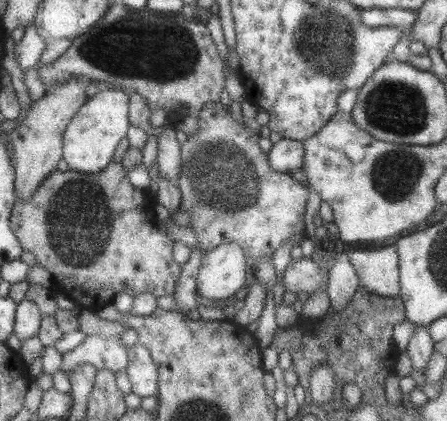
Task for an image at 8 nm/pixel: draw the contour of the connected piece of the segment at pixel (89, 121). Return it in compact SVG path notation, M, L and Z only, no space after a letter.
M107 89L90 98L69 124L64 137L64 158L71 169L98 174L111 165L121 141L128 137L132 126L131 103L131 96L119 89Z

